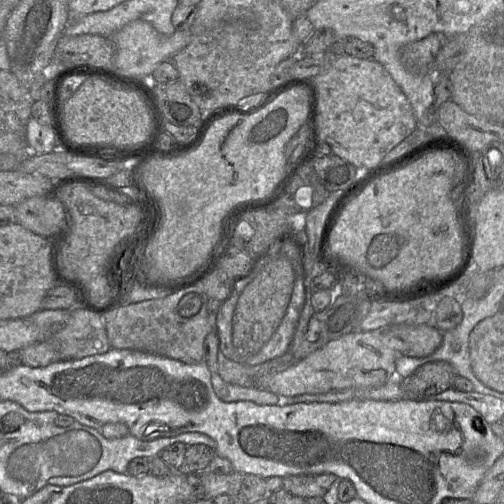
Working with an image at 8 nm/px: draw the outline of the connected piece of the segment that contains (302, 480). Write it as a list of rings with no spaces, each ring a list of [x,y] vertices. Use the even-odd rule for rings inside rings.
[[[328,473],[287,476],[282,479],[281,488],[302,498],[323,497],[336,479]]]

